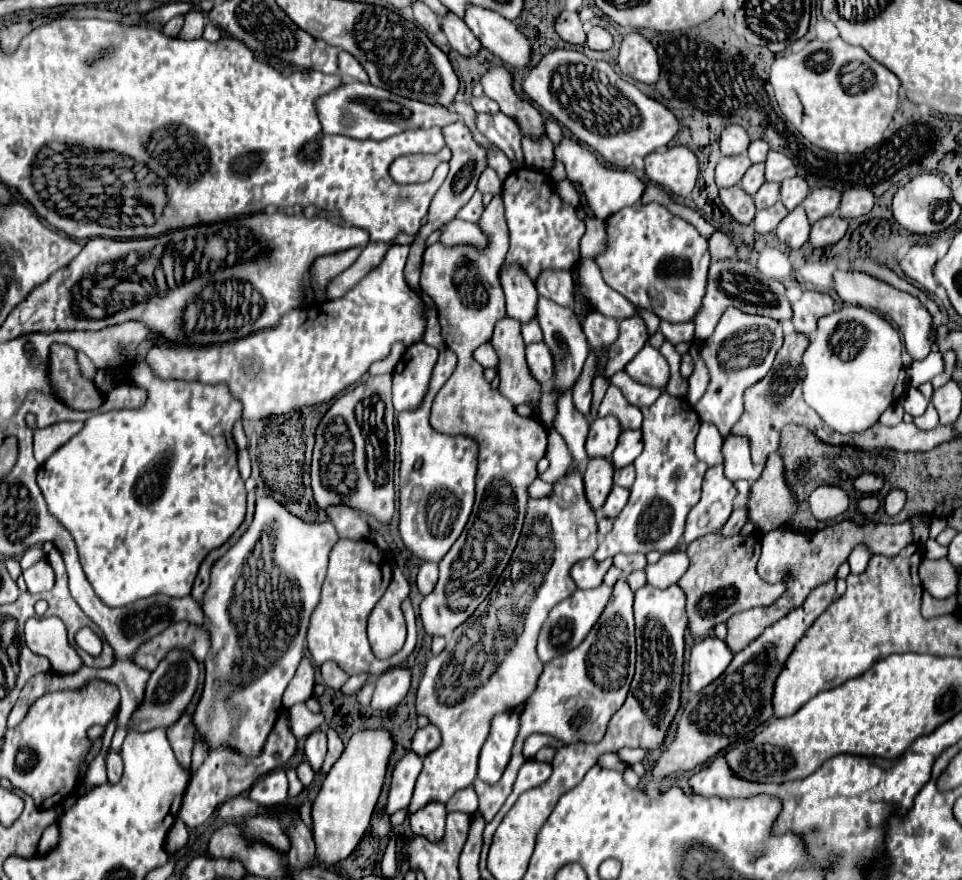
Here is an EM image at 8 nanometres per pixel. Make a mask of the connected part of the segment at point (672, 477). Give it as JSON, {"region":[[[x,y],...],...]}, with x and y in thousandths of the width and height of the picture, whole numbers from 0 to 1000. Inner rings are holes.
{"region":[[[689,445],[679,461],[675,461],[666,468],[668,468],[666,491],[668,491],[670,509],[668,509],[666,518],[658,525],[660,534],[662,534],[662,543],[660,543],[660,550],[656,555],[656,564],[654,564],[652,575],[639,589],[637,602],[625,614],[621,627],[616,630],[619,636],[637,634],[643,627],[648,627],[648,630],[660,630],[660,627],[673,630],[675,625],[685,625],[687,630],[691,630],[691,627],[702,625],[706,614],[710,611],[714,584],[718,582],[718,577],[729,566],[729,545],[731,545],[735,530],[733,530],[733,525],[727,525],[722,518],[722,495],[727,491],[727,473],[725,473],[722,464],[714,455],[706,455],[706,452],[700,452],[693,445]]]}

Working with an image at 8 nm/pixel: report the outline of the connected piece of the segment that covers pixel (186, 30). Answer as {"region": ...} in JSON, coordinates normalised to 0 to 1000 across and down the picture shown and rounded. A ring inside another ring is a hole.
{"region":[[[200,11],[192,16],[192,27],[188,34],[190,45],[201,45],[201,43],[210,42],[214,24],[209,13]]]}

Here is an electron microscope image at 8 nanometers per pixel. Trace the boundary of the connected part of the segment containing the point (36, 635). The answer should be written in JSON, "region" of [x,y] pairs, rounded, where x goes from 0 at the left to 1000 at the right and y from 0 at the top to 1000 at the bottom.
{"region":[[[57,700],[30,702],[26,707],[24,725],[36,743],[49,745],[59,764],[78,764],[78,759],[84,759],[86,755],[70,727],[68,709]]]}

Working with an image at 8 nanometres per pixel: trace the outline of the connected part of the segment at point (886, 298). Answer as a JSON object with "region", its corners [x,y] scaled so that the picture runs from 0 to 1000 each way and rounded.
{"region":[[[868,307],[866,323],[868,323],[868,330],[870,330],[870,334],[876,343],[891,345],[891,348],[897,348],[897,350],[905,348],[905,350],[914,352],[916,357],[922,357],[932,368],[932,373],[937,375],[939,386],[941,386],[941,395],[943,395],[943,400],[947,402],[949,409],[962,407],[972,395],[970,384],[968,384],[970,361],[951,336],[947,336],[939,330],[932,330],[926,323],[922,323],[922,320],[901,311],[901,309],[889,309],[889,307]]]}

